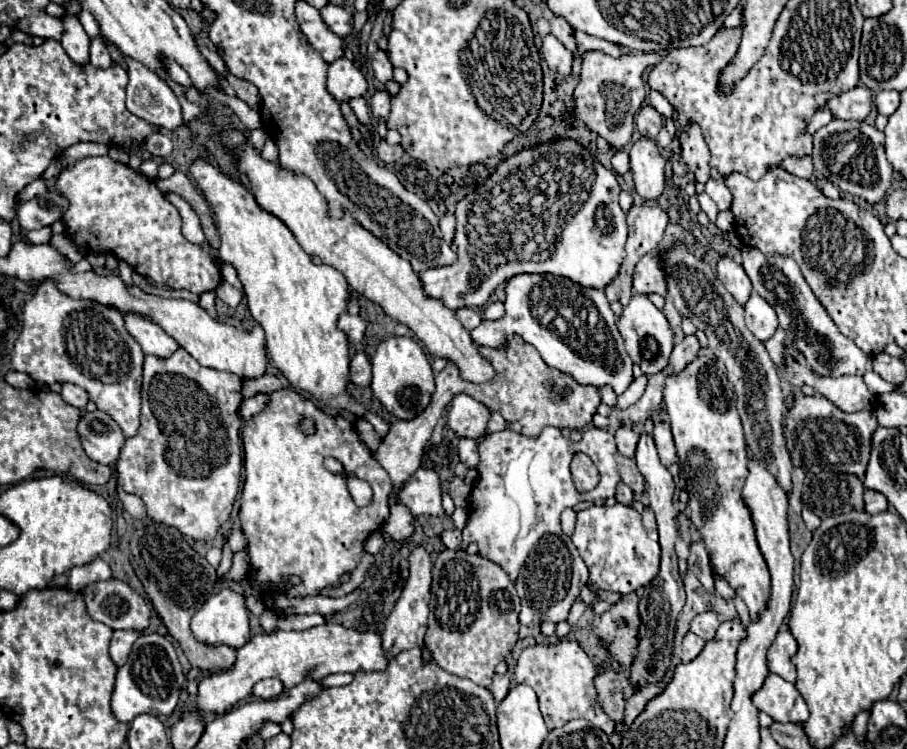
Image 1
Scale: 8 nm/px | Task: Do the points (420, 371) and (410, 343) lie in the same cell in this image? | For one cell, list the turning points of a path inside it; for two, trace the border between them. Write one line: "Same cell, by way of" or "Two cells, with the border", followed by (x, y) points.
Same cell, by way of (418, 357)

